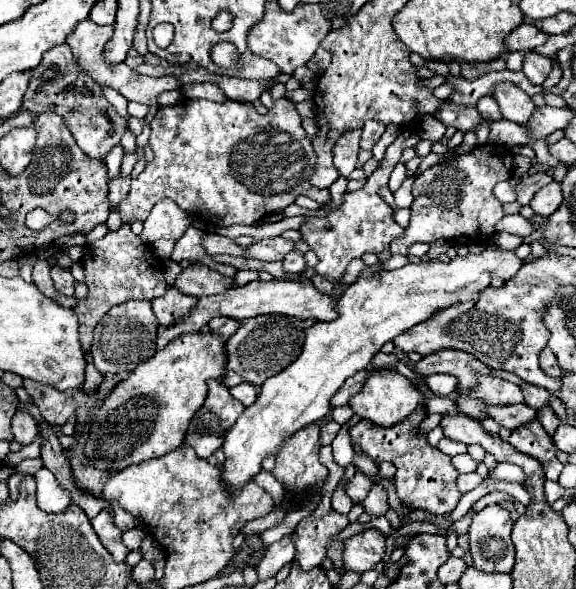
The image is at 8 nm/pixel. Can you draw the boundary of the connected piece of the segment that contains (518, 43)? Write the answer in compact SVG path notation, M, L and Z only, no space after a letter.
M524 22L522 26L518 26L506 38L506 46L508 46L510 52L514 52L514 50L532 50L532 48L538 48L538 46L546 44L548 38L550 38L550 34L542 32L540 28L536 28L530 22Z

